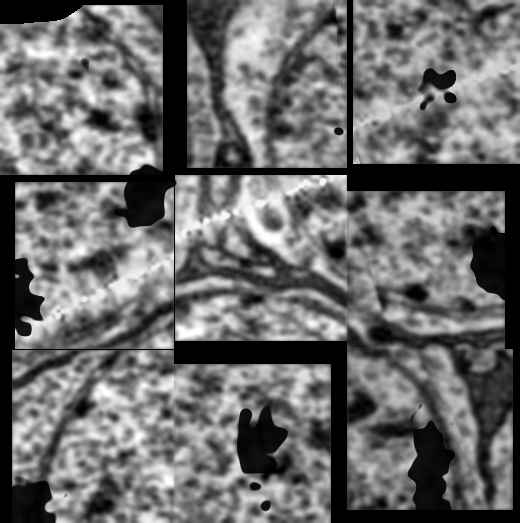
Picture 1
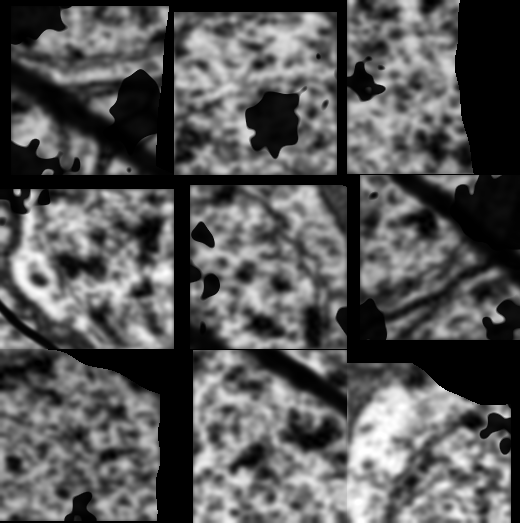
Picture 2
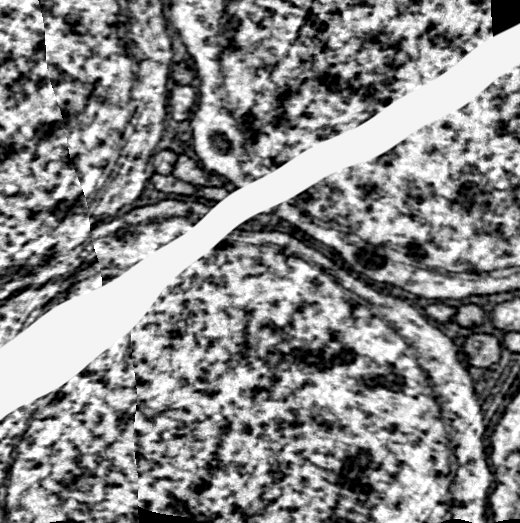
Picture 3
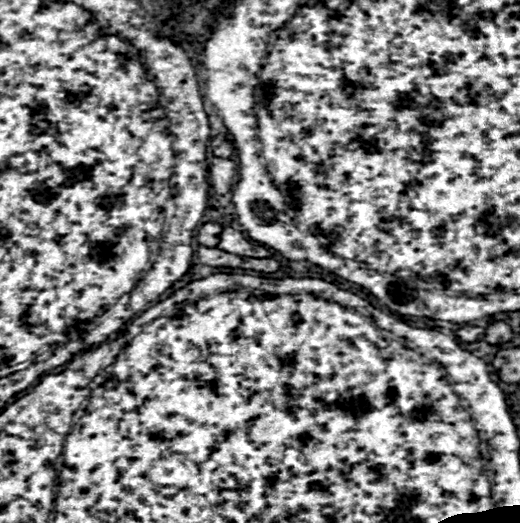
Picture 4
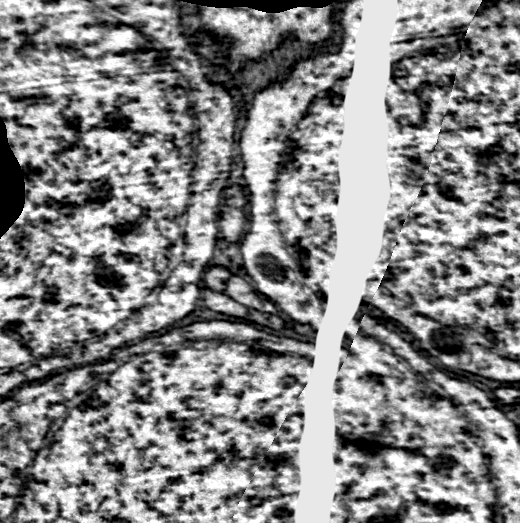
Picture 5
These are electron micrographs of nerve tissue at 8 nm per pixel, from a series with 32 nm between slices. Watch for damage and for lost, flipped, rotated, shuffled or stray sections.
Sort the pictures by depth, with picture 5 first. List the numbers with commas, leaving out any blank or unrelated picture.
5, 4, 3, 1, 2

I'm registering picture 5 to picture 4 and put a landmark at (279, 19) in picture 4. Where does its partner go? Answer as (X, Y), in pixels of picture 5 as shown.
(324, 83)

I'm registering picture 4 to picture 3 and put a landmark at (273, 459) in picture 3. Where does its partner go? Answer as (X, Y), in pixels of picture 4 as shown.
(324, 507)

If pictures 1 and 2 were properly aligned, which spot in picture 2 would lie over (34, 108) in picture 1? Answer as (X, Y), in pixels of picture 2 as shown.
(195, 312)

